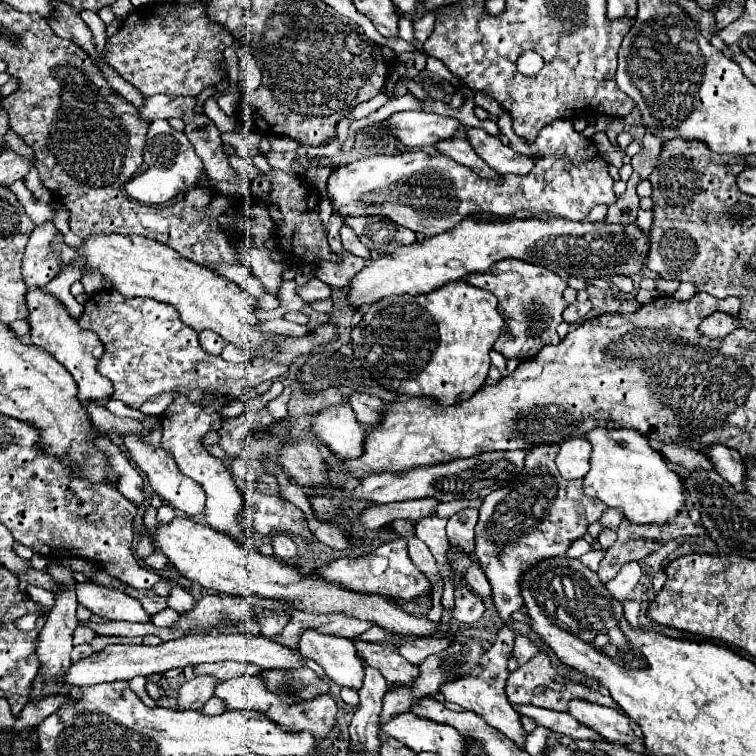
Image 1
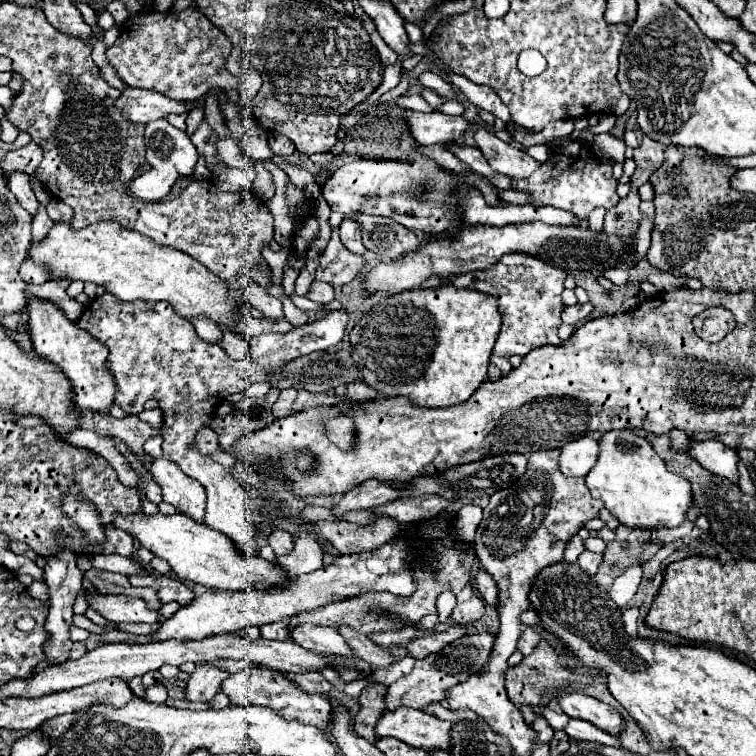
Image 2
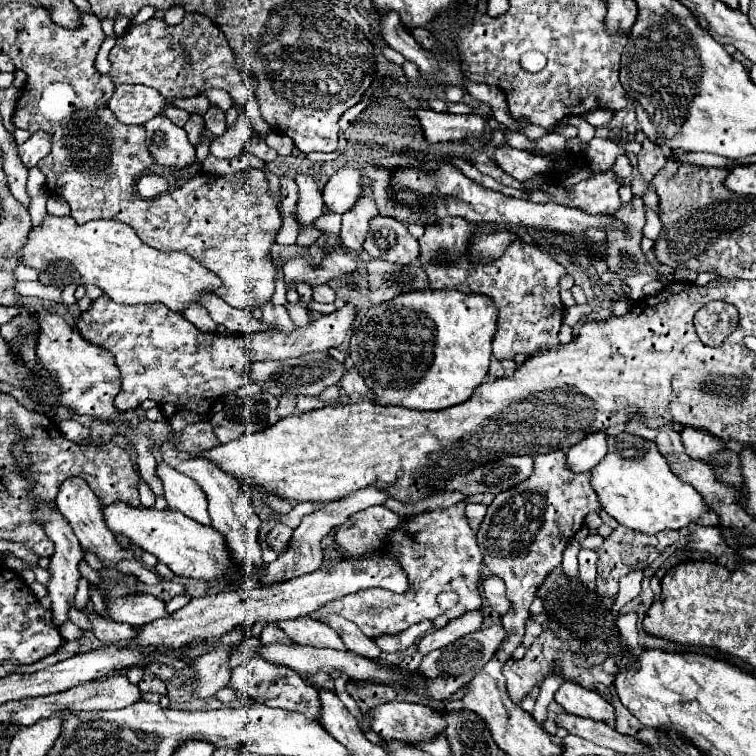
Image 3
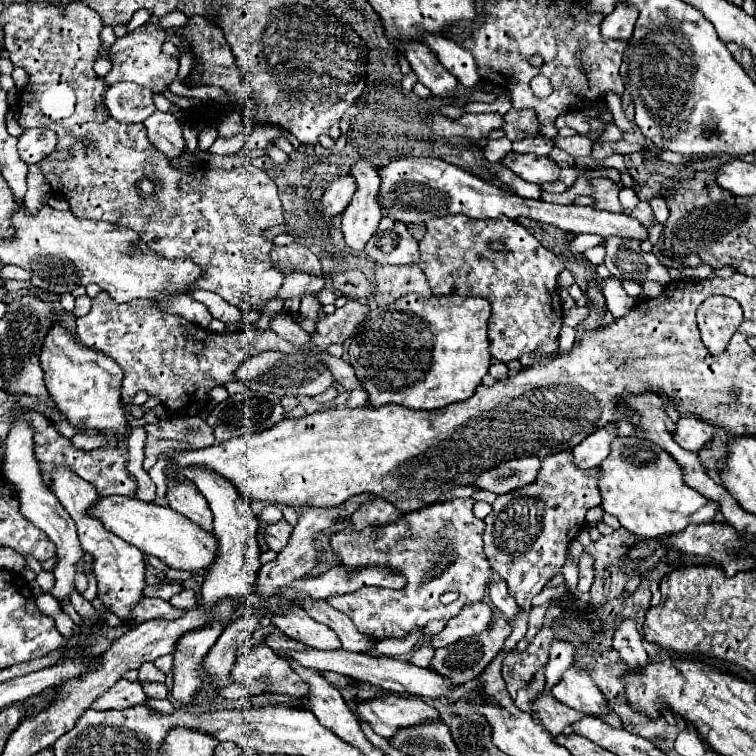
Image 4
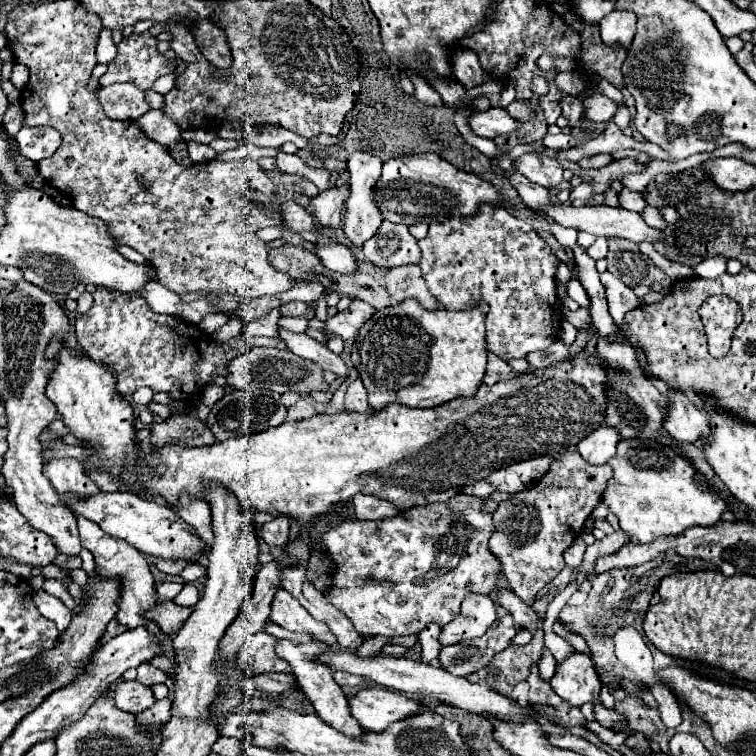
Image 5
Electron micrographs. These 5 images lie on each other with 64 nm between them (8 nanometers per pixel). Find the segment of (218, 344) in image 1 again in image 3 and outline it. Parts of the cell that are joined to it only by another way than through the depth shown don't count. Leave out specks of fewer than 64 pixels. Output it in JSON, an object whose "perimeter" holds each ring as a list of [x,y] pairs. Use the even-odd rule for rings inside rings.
{"perimeter":[[[188,304],[188,308],[184,308],[184,318],[190,320],[198,330],[208,333],[216,333],[216,324],[211,321],[206,309],[202,304]]]}

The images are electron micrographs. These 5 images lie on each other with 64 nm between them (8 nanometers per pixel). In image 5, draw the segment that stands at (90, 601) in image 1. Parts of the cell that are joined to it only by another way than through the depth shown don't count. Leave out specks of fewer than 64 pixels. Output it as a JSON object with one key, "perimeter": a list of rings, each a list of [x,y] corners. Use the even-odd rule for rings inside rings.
{"perimeter":[[[168,600],[168,602],[164,602],[164,604],[156,604],[156,606],[148,612],[148,618],[156,620],[164,634],[176,636],[176,632],[182,628],[184,620],[186,620],[190,614],[192,614],[192,608],[184,608],[184,606],[178,606],[174,600]]]}

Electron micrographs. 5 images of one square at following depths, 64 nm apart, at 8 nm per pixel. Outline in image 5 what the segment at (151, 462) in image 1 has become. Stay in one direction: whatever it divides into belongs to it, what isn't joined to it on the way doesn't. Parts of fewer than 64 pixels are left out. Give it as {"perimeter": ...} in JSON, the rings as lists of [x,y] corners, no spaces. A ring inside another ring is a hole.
{"perimeter":[[[180,496],[178,516],[196,530],[196,536],[206,544],[206,550],[212,546],[212,514],[210,504],[204,500],[192,500],[190,496]]]}

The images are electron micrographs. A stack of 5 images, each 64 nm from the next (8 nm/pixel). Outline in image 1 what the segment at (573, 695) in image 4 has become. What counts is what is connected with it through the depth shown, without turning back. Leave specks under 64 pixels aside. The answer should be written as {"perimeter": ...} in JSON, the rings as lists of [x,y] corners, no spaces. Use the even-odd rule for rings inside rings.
{"perimeter":[[[580,698],[570,700],[568,714],[572,714],[584,726],[596,730],[608,742],[628,744],[638,734],[632,720],[624,716],[620,710],[612,710],[608,706],[600,706],[588,700],[580,700]]]}

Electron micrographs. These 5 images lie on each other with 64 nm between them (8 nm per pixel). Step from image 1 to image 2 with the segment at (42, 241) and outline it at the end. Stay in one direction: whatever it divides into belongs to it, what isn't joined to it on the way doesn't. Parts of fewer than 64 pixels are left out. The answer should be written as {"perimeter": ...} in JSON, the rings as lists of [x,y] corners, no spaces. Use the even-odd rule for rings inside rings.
{"perimeter":[[[40,204],[40,208],[36,210],[36,216],[32,218],[32,236],[38,236],[38,240],[42,240],[48,234],[50,226],[52,226],[52,220],[46,214],[46,206]],[[24,260],[24,264],[20,266],[20,278],[24,282],[32,282],[32,284],[42,284],[48,280],[48,268],[34,264],[32,260]]]}

